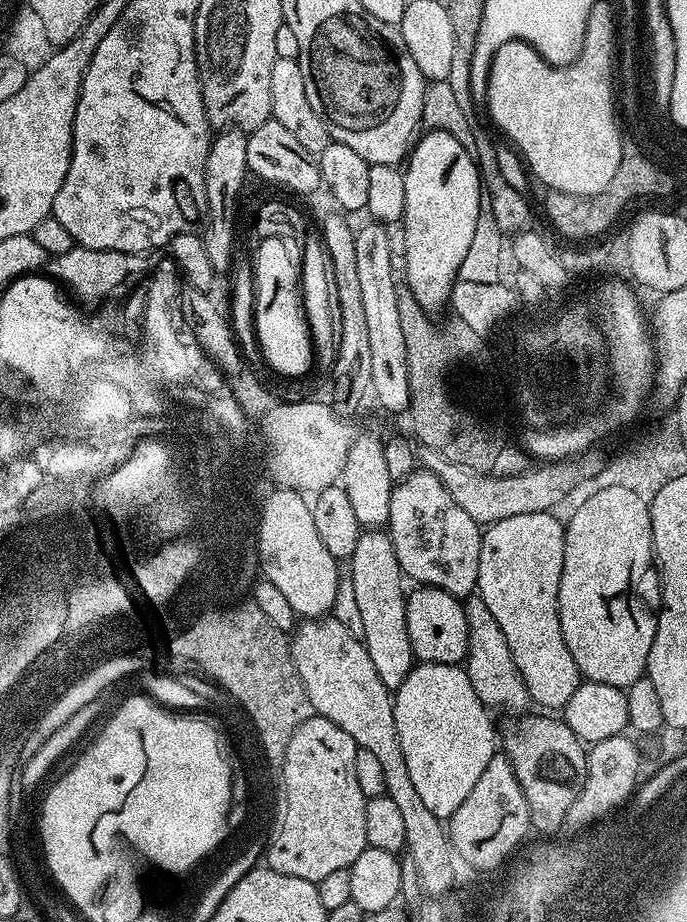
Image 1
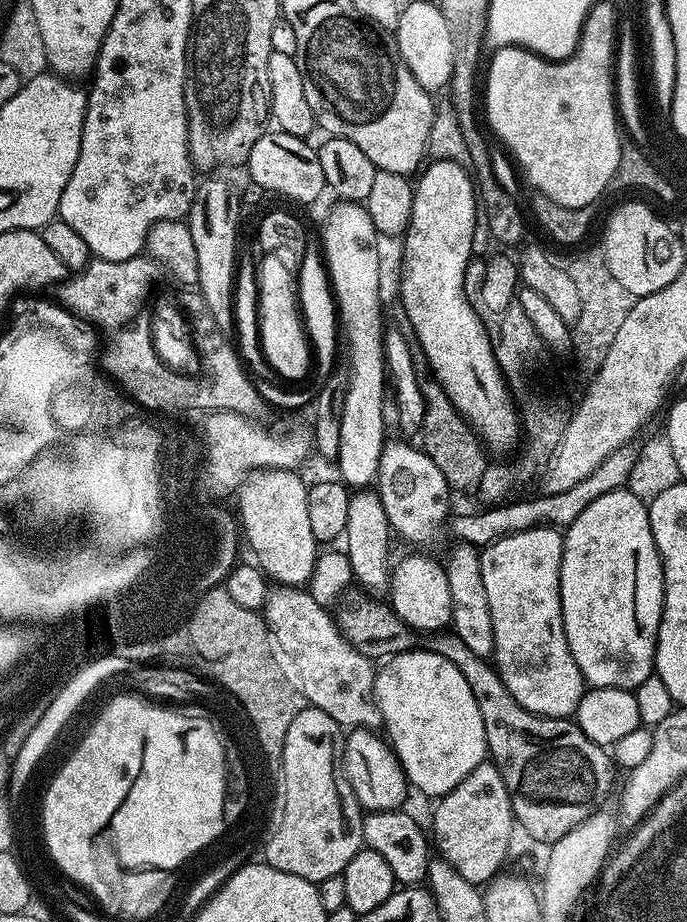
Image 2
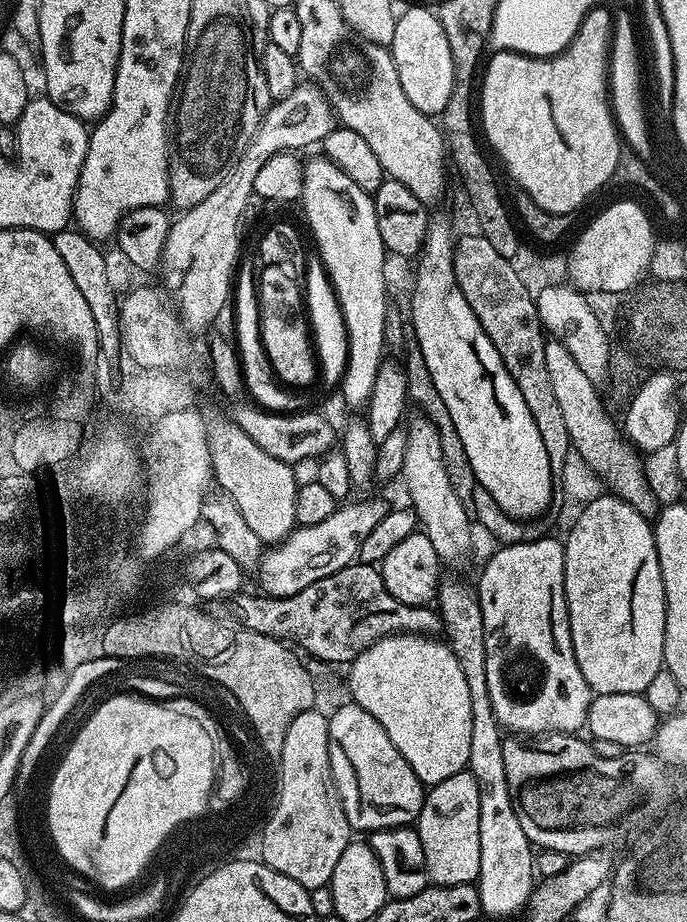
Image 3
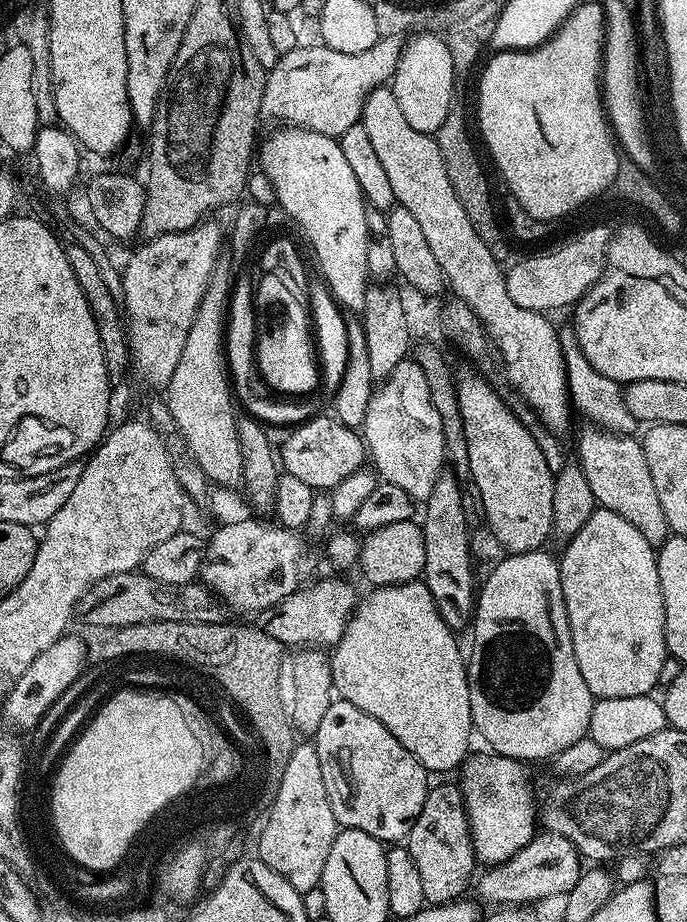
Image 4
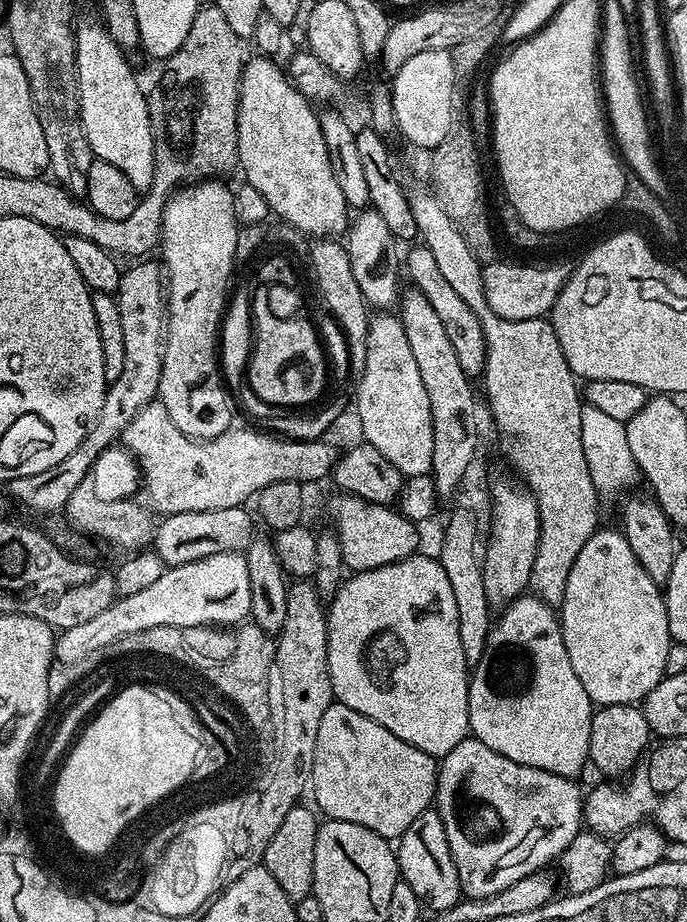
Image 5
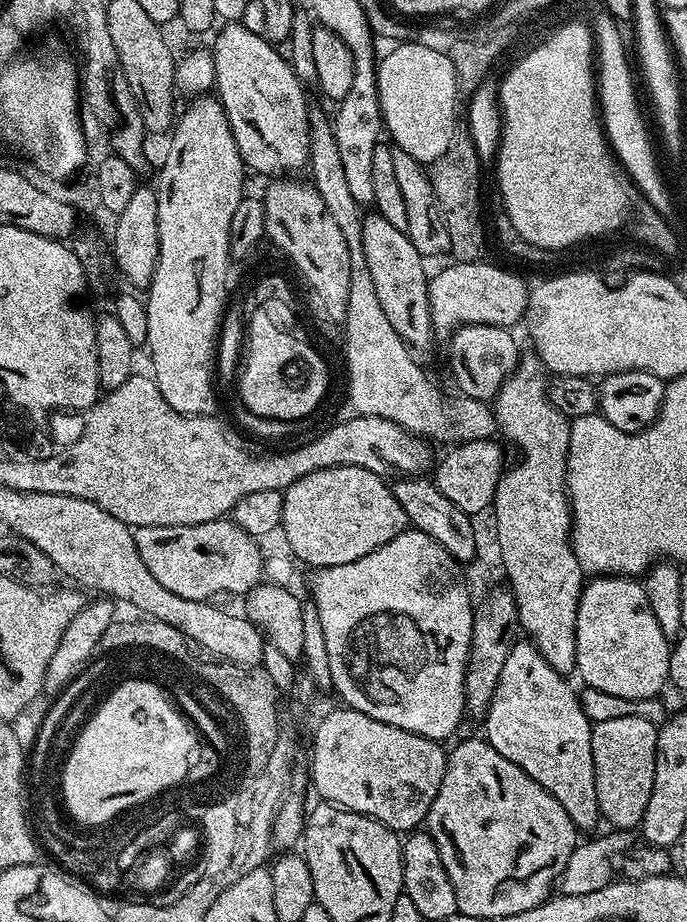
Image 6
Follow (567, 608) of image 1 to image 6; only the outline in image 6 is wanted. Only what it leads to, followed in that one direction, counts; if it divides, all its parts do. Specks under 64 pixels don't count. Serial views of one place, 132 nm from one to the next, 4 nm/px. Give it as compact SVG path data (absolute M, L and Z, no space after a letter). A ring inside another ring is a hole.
M619 574L611 578L592 578L584 585L584 593L578 602L576 623L576 671L587 687L606 690L606 694L618 694L618 698L642 700L659 697L660 691L668 684L670 641L662 634L654 610L646 598L646 590L639 579Z

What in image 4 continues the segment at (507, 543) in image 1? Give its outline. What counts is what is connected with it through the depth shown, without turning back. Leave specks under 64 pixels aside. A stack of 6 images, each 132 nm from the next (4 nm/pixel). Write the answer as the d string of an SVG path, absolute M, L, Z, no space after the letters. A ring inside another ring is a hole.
M548 550L535 552L514 552L501 558L494 566L493 572L483 577L478 588L478 595L474 601L474 617L470 622L472 632L472 653L466 656L468 670L468 689L470 690L470 714L472 715L472 727L475 735L480 736L489 744L491 751L497 756L509 756L521 762L528 760L548 760L560 755L574 742L585 739L588 736L590 726L590 714L594 697L590 686L582 679L582 670L578 670L578 658L574 658L574 642L570 638L570 622L566 614L566 602L562 598L562 578L560 566L555 555L551 556Z

